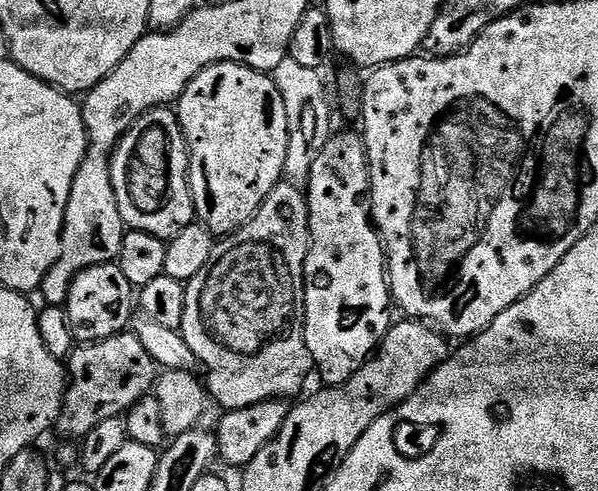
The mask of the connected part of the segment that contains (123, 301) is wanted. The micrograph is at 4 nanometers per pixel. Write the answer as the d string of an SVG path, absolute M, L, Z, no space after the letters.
M119 263L99 264L82 270L72 280L66 301L68 326L77 341L87 344L123 333L134 311L134 285L122 274Z

